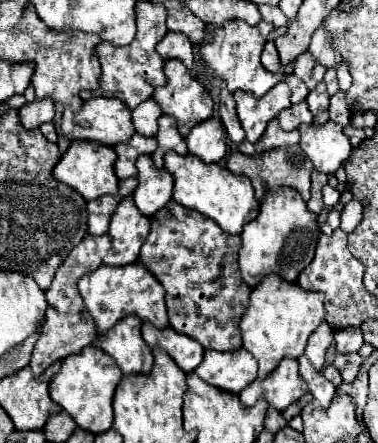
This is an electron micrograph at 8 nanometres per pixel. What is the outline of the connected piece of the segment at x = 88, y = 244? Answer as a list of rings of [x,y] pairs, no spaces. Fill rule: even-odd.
[[[106,234],[98,236],[98,238],[86,236],[68,254],[68,258],[62,262],[62,266],[58,266],[58,270],[54,274],[54,280],[52,280],[52,286],[46,290],[46,302],[48,302],[46,322],[42,326],[42,332],[38,336],[38,342],[34,344],[34,352],[32,352],[32,358],[30,358],[30,368],[36,376],[40,376],[50,364],[54,364],[58,360],[64,360],[66,356],[76,354],[84,346],[92,344],[92,340],[96,336],[96,326],[94,326],[94,320],[88,314],[88,310],[84,308],[84,302],[82,302],[82,298],[78,294],[78,288],[76,288],[76,282],[84,274],[94,272],[102,264],[104,254],[110,252],[110,239],[112,248],[112,238],[108,238]]]

